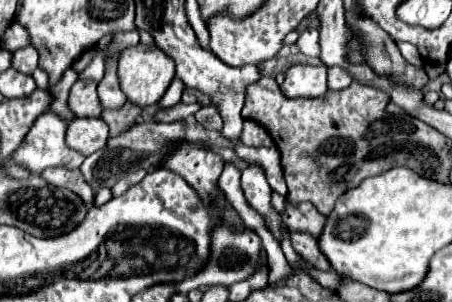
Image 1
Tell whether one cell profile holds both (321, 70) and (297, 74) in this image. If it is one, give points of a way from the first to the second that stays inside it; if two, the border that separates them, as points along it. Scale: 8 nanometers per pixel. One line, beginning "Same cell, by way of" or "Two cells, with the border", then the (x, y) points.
Same cell, by way of (310, 75), (300, 82)

